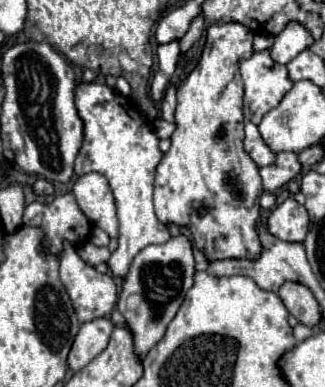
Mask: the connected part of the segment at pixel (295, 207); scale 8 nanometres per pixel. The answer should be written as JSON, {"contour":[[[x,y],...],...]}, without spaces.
{"contour":[[[296,199],[276,205],[268,217],[268,231],[288,243],[302,243],[308,233],[308,213]]]}

